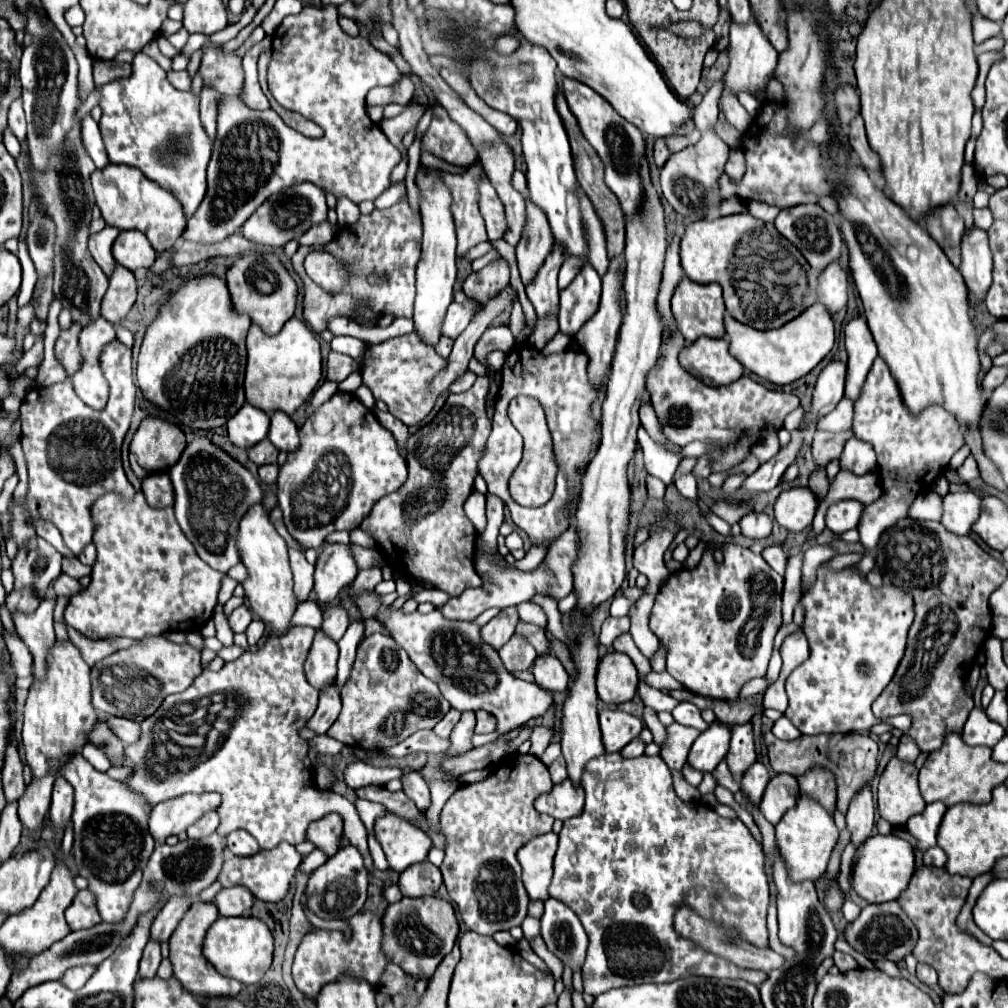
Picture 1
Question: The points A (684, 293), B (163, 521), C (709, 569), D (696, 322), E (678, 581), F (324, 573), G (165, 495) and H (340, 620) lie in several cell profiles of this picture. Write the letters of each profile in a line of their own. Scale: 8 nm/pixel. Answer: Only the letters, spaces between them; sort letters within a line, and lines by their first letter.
A D
B
C E
F
G
H

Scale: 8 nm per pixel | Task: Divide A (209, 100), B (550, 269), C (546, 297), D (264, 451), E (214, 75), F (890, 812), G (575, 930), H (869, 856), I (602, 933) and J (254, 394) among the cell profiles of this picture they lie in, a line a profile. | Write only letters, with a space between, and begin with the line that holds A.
A
B C
D
E
F
G
H
I
J

